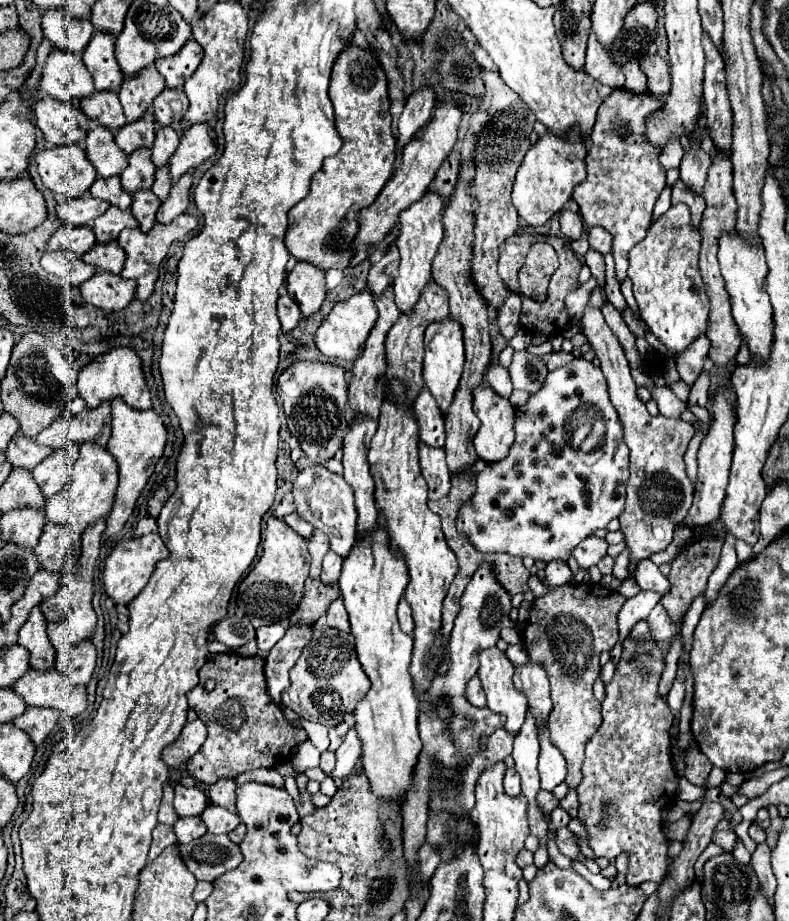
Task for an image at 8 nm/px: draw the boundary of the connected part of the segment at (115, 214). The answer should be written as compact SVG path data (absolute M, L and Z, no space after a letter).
M110 206L104 216L94 220L94 234L98 244L114 242L124 228L138 228L138 224L132 212L120 212L120 208Z

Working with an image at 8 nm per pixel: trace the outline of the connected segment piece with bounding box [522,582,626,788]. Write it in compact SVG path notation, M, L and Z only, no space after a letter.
M566 584L560 588L550 588L550 592L542 598L534 600L534 606L528 616L528 624L522 632L524 646L528 652L530 662L540 664L550 680L552 688L552 716L548 720L548 730L550 730L550 740L552 744L564 754L568 762L568 774L566 774L566 784L570 788L576 788L582 780L582 762L584 762L584 746L588 738L598 730L600 726L600 702L592 696L592 684L600 674L600 654L604 650L612 650L614 644L620 640L618 636L618 612L624 606L626 598L620 596L620 592L612 592L604 586L596 584Z

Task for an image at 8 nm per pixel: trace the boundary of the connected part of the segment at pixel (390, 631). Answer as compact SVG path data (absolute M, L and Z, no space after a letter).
M378 528L372 534L366 534L360 542L354 544L348 558L344 558L342 576L340 576L340 592L346 602L346 610L350 614L350 626L352 634L356 638L356 654L358 660L366 672L366 676L372 682L370 692L366 698L356 706L354 710L354 728L358 732L360 744L362 744L362 770L370 782L372 794L382 800L392 800L392 804L402 806L408 794L408 788L412 786L412 778L416 772L418 756L422 752L422 740L418 734L418 712L420 704L416 696L412 696L412 676L408 672L408 664L412 660L412 636L404 634L396 620L396 606L398 600L408 584L408 572L406 564L400 556L394 556L388 544L388 534L384 534L382 528Z

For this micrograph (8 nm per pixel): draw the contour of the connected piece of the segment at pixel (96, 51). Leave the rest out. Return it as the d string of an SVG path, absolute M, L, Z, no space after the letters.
M96 32L84 50L84 64L90 70L98 92L118 92L120 84L124 82L124 74L120 72L120 66L114 58L114 42L116 38L112 34Z

